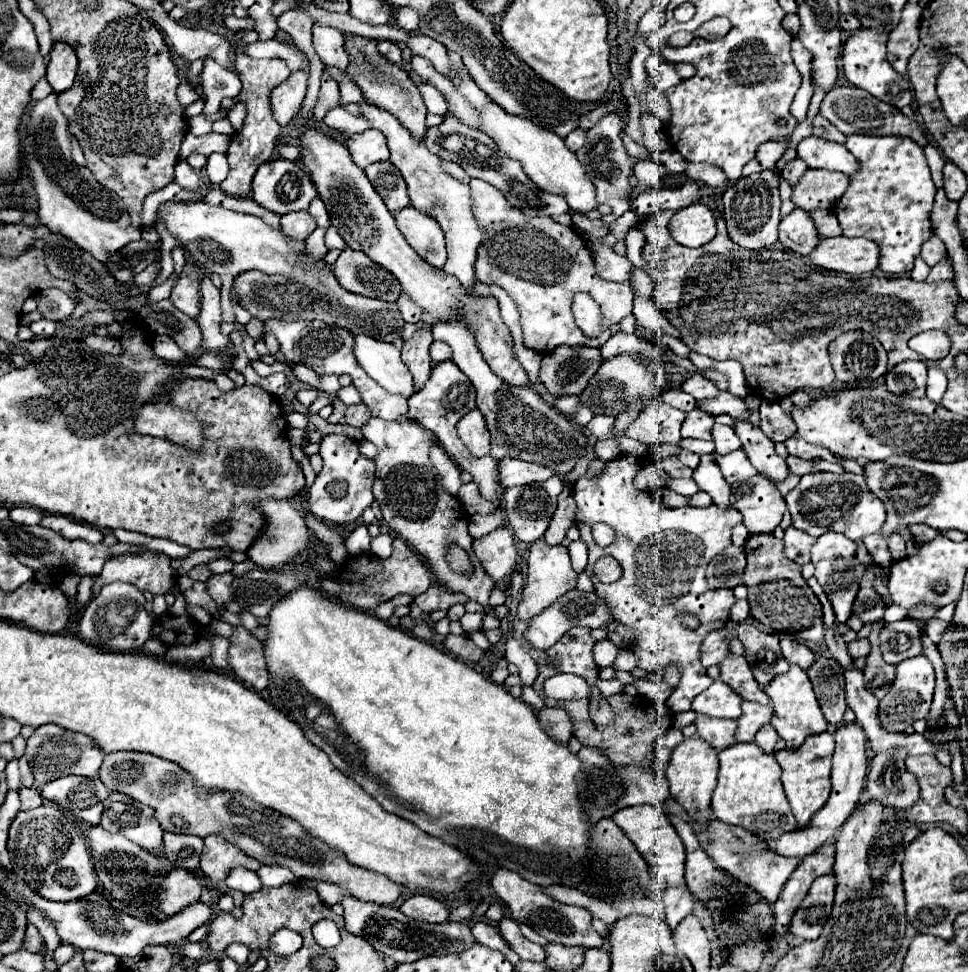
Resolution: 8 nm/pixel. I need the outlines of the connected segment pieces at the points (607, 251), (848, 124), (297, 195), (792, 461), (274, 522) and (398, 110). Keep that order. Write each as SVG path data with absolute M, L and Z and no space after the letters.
M585 234L585 238L587 238L587 242L591 246L591 252L593 252L595 270L597 270L597 274L601 278L613 280L613 282L627 282L627 280L631 280L633 264L627 258L615 254L613 248L605 246L601 240L597 240L593 236Z
M837 86L833 90L829 90L821 102L821 110L819 110L833 126L837 126L843 134L869 134L869 136L903 136L903 138L911 138L913 142L917 142L919 146L929 144L929 138L925 134L925 130L921 128L921 124L917 120L907 118L905 114L901 114L901 110L883 104L881 100L873 98L869 92L859 90L855 86Z
M277 158L277 160L265 162L263 166L259 166L255 180L253 180L251 196L263 208L277 212L277 214L287 214L291 210L307 210L311 200L317 196L317 190L309 178L309 174L299 164L295 164L291 160Z
M789 456L789 458L787 458L787 466L789 466L789 470L791 470L793 474L797 474L797 476L811 474L815 462L819 462L819 460L811 460L811 462L807 462L807 460L801 460L801 458L795 458L795 456Z
M261 500L261 510L267 518L267 526L255 544L247 550L247 556L263 566L263 568L281 568L283 564L291 562L297 554L301 554L309 542L309 530L301 514L289 504L289 500Z
M345 34L345 48L355 58L355 66L357 66L355 80L359 84L359 88L363 90L363 96L371 104L391 112L411 132L411 136L417 142L423 142L423 134L427 134L427 124L425 124L427 108L425 108L425 102L423 102L423 98L419 94L419 88L411 80L409 72L405 68L397 66L397 64L391 64L389 60L383 60L381 52L377 50L377 42L367 40L365 36Z

